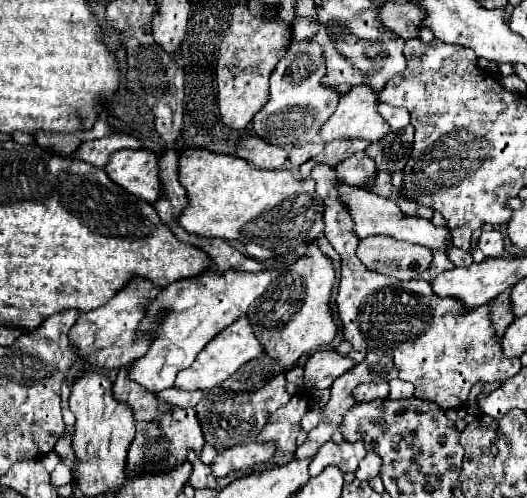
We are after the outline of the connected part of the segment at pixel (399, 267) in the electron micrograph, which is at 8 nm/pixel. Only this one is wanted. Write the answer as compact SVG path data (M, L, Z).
M383 235L361 239L357 245L357 257L371 271L395 279L415 279L429 269L433 261L431 249Z

